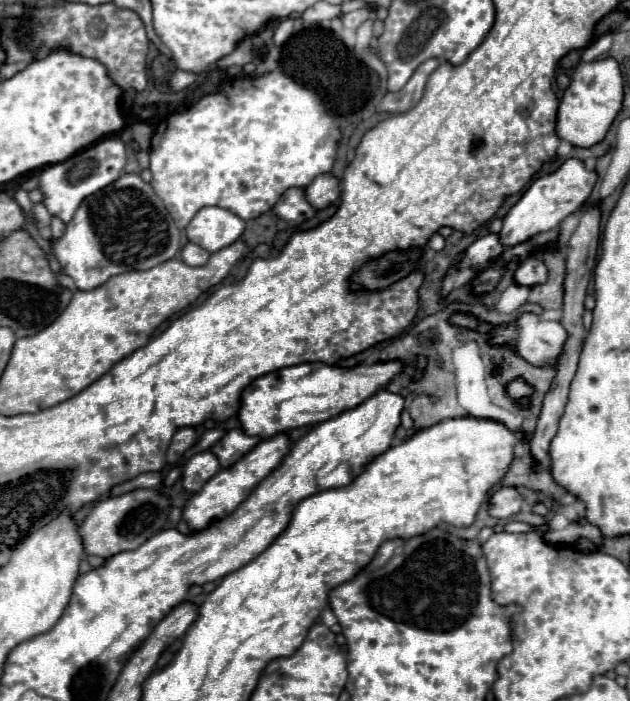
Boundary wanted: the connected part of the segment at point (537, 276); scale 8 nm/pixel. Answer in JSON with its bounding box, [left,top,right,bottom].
[514,256,546,286]

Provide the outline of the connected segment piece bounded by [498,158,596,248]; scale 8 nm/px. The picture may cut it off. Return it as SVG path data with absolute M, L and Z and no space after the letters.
M576 158L566 160L556 172L536 178L532 186L522 194L522 198L502 218L502 230L498 232L502 246L512 248L516 244L534 238L540 232L548 232L556 228L568 214L580 210L586 204L594 182L596 182L596 174L592 170L586 170L584 164Z

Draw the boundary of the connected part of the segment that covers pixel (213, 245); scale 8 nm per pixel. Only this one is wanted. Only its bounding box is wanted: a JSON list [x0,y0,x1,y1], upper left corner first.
[186,206,246,252]

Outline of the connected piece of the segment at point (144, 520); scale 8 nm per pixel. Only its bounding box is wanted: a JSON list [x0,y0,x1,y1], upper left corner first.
[78,490,170,558]

